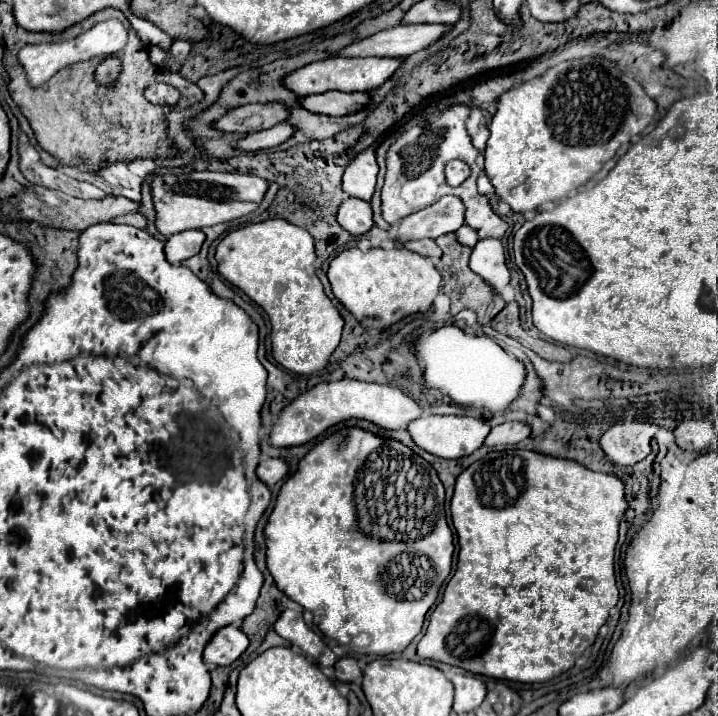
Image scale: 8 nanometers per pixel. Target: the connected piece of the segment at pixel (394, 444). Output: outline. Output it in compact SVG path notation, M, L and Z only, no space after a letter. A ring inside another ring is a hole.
M359 426L337 428L333 434L325 436L319 444L315 444L299 460L297 472L281 486L279 496L273 506L273 512L271 512L267 526L263 530L265 542L267 542L267 568L269 568L271 576L275 578L277 588L283 590L291 600L301 604L305 610L309 610L313 614L313 622L327 638L337 640L341 646L349 646L357 654L385 656L385 654L393 654L393 652L403 652L409 646L409 642L421 632L425 614L437 600L439 588L451 572L455 546L453 546L453 532L449 530L447 520L445 520L443 502L445 502L445 490L443 490L441 480L437 478L437 472L425 458L415 454L411 448L407 448L399 440L381 438L377 434L371 434ZM403 554L415 554L415 556L419 556L419 562L401 562Z

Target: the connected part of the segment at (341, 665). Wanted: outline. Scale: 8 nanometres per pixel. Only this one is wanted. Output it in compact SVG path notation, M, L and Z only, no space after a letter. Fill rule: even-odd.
M351 656L339 658L335 662L335 678L339 682L355 682L361 678L361 668L357 666L357 660Z

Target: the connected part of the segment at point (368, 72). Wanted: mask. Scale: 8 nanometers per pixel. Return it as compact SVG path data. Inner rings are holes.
M325 58L319 62L305 64L283 78L283 86L295 92L297 96L321 94L329 90L339 92L367 92L371 88L379 88L393 72L399 68L399 58Z

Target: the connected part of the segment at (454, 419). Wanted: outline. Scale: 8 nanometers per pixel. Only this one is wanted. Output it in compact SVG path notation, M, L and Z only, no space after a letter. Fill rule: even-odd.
M423 416L409 424L409 432L415 444L441 458L463 458L483 446L485 438L491 432L491 426L483 420L471 416Z

